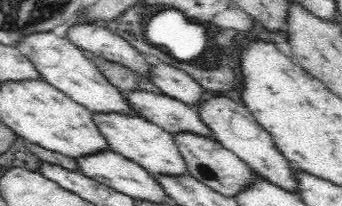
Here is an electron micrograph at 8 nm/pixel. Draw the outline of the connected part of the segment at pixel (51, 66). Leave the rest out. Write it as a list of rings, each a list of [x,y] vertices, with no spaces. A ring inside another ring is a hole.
[[[51,31],[32,33],[24,37],[16,46],[33,63],[44,81],[91,112],[140,115],[128,101],[125,92],[106,80],[93,61],[82,54],[82,49],[72,44],[66,37],[60,39]]]

